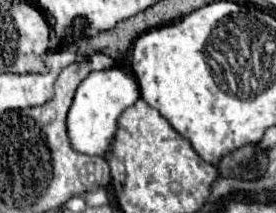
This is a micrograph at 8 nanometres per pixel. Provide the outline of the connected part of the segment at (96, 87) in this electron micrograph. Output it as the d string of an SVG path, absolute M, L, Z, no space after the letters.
M114 66L108 70L90 72L76 90L72 108L68 112L68 136L70 144L76 152L82 154L98 154L104 156L110 148L110 142L116 134L116 120L118 116L132 106L140 98L140 86L134 74L126 72L122 66Z

